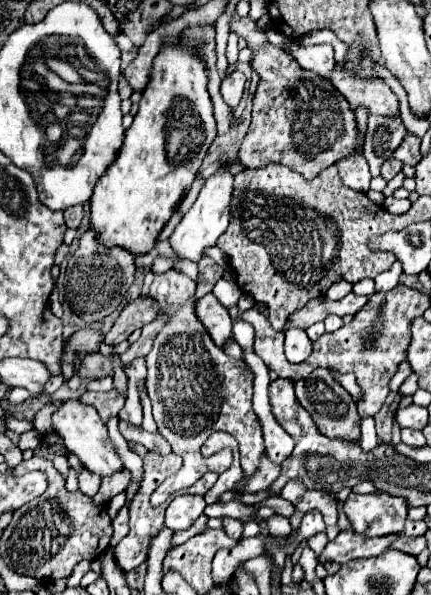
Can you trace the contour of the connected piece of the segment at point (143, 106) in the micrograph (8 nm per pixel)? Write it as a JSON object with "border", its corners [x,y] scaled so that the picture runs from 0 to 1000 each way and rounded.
{"border":[[[422,61],[404,64],[404,71],[399,64],[381,64],[376,77],[381,81],[357,97],[348,138],[329,155],[320,192],[311,195],[306,212],[288,222],[288,242],[269,269],[223,306],[209,333],[213,383],[232,397],[232,407],[297,417],[306,427],[334,427],[357,417],[367,390],[404,360],[408,343],[436,326],[473,259],[501,232],[501,202],[483,158],[483,114],[473,101],[464,101],[464,87],[455,87],[464,77],[445,77],[445,71],[422,67]]]}

